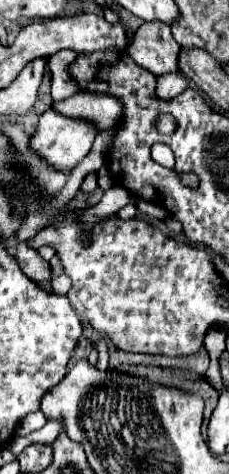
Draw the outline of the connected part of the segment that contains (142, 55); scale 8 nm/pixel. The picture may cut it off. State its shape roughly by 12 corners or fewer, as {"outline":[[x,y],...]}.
{"outline":[[144,22],[128,48],[156,76],[178,70],[170,26]]}

